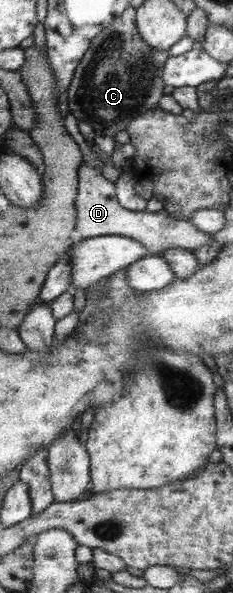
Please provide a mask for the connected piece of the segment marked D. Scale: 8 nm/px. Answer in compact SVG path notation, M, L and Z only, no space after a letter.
M85 163L79 167L79 194L75 199L76 231L81 238L91 238L105 235L124 236L147 247L149 255L160 256L168 246L194 251L195 247L214 243L210 234L200 231L188 220L176 219L164 208L156 212L130 211L124 208L115 195L115 184L106 180L100 170Z

